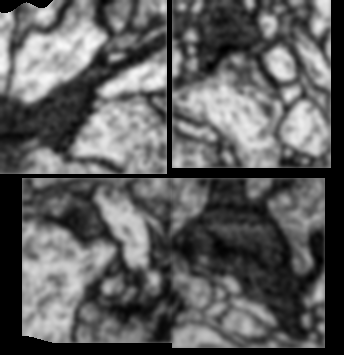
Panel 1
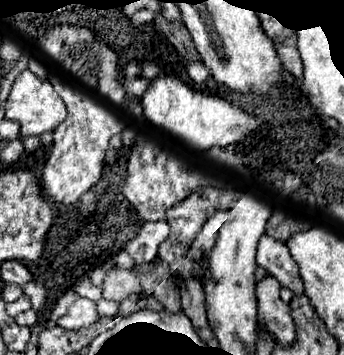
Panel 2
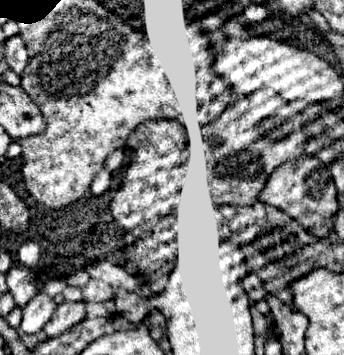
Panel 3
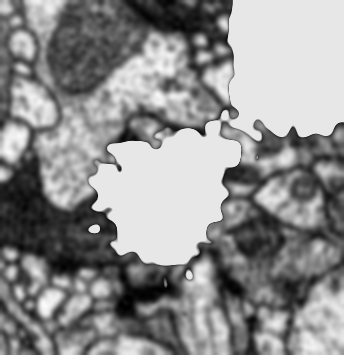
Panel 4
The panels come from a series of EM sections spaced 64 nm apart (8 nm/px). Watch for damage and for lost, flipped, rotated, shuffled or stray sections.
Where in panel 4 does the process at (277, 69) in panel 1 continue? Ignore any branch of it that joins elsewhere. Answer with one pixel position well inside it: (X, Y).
(22, 44)

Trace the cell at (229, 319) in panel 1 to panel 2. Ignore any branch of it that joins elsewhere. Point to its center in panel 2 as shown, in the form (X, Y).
(82, 314)

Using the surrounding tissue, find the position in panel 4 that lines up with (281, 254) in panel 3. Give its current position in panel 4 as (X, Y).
(264, 249)

